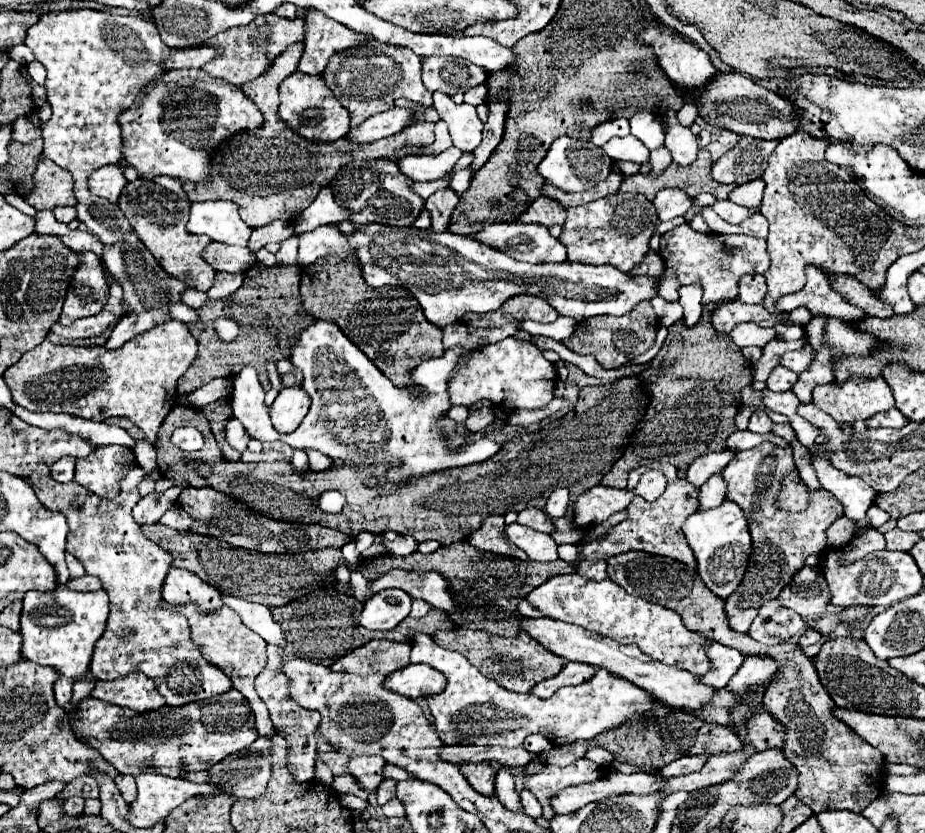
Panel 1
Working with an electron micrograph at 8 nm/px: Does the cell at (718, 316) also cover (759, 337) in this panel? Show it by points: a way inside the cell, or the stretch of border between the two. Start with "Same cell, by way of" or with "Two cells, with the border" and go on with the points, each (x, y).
Two cells, with the border (729, 334), (737, 325), (746, 322), (756, 323), (757, 325), (760, 325), (764, 328), (773, 328)

